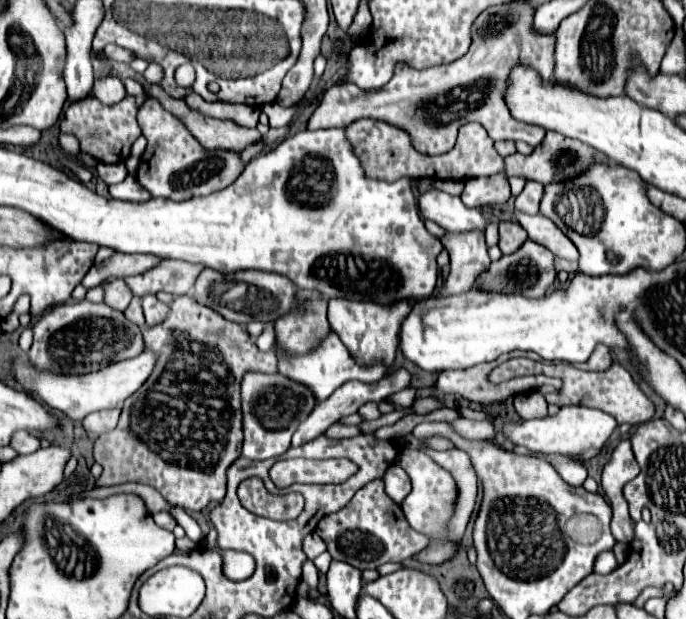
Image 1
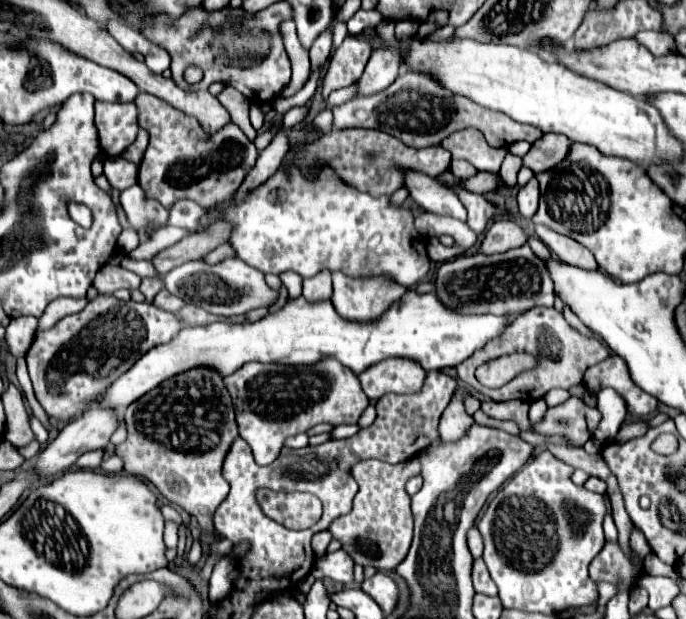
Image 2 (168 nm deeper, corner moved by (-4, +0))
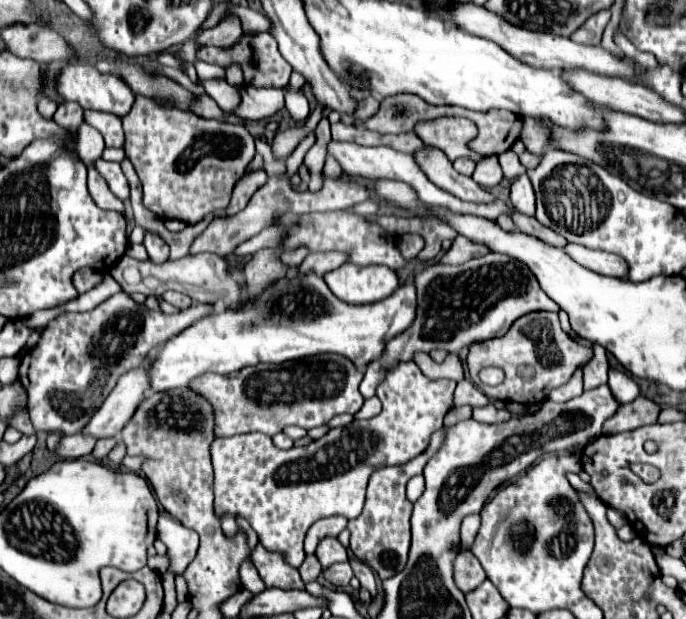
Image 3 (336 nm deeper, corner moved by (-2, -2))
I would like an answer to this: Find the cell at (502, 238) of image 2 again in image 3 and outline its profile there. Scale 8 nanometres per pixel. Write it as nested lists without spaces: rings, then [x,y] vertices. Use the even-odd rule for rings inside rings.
[[[457,235],[453,239],[451,249],[441,257],[439,263],[443,263],[443,265],[461,265],[461,263],[467,263],[473,257],[481,257],[481,255],[487,255],[487,253],[489,253],[487,247],[471,243],[471,241],[467,241],[467,237]]]

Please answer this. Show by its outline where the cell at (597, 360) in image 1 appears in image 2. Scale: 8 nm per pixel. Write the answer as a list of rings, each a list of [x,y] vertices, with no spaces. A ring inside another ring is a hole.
[[[533,307],[533,309],[517,315],[517,317],[513,319],[513,323],[507,327],[505,339],[503,339],[501,343],[491,343],[491,345],[493,345],[493,349],[489,347],[489,349],[485,349],[485,351],[477,351],[473,357],[469,357],[465,363],[461,363],[461,365],[457,367],[457,377],[459,377],[459,381],[461,381],[467,389],[471,389],[471,391],[475,391],[475,393],[479,393],[479,395],[483,395],[483,397],[489,397],[489,399],[493,399],[493,401],[497,401],[497,403],[509,401],[509,399],[519,399],[519,401],[531,403],[531,401],[541,399],[547,391],[551,391],[551,389],[555,389],[555,387],[569,389],[569,387],[573,387],[573,385],[579,385],[581,379],[583,379],[583,373],[585,373],[591,365],[597,365],[597,363],[601,363],[603,359],[609,357],[609,349],[607,349],[607,345],[605,345],[601,339],[581,335],[577,329],[573,329],[573,327],[565,321],[563,313],[557,311],[557,309],[553,309],[553,307]],[[543,347],[545,347],[545,349],[557,349],[557,359],[547,357],[547,355],[541,351]],[[517,351],[531,353],[531,355],[539,357],[541,365],[535,367],[535,369],[531,369],[531,371],[523,371],[523,373],[517,375],[511,383],[507,383],[507,385],[503,385],[503,387],[499,387],[499,389],[487,389],[487,387],[483,387],[483,385],[475,379],[475,369],[477,369],[479,365],[483,365],[483,363],[487,363],[487,361],[493,361],[493,359],[497,359],[497,357],[501,357],[501,355],[517,353]]]

